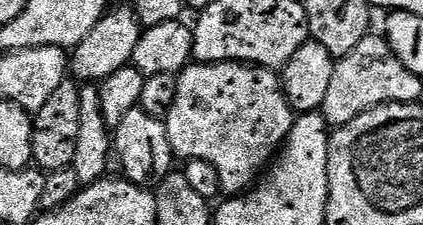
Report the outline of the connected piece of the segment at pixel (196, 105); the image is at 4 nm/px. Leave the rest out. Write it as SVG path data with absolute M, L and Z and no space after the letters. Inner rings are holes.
M218 61L216 65L190 63L181 70L177 77L175 103L164 123L178 158L211 163L221 180L222 194L240 195L262 176L267 162L285 144L294 120L293 108L289 106L281 87L281 78L274 70L235 61Z

